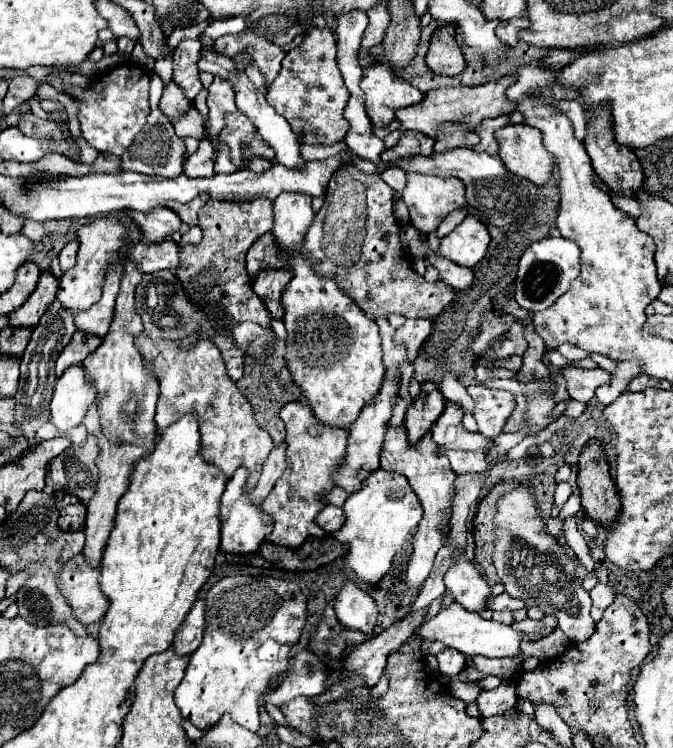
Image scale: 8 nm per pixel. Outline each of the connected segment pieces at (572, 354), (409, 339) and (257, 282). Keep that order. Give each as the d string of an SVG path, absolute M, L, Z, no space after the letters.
M561 344L561 348L557 348L557 350L559 350L565 358L569 358L569 360L583 360L583 358L589 356L585 350L579 350L579 348L571 346L571 344Z
M405 320L401 328L395 332L395 342L405 346L407 360L413 362L425 338L431 334L431 320Z
M261 270L261 274L255 276L253 280L253 290L257 292L257 296L265 302L267 310L271 312L273 318L281 318L283 316L283 306L281 306L281 294L287 288L287 282L293 278L291 270Z

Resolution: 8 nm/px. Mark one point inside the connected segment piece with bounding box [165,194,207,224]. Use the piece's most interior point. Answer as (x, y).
(187, 212)

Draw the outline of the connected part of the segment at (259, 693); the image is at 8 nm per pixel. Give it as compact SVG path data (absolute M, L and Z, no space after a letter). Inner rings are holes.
M229 576L229 578L221 578L217 584L213 584L207 590L205 602L207 602L207 606L205 606L205 634L203 634L203 642L189 658L189 666L185 670L185 678L183 678L183 682L175 690L175 704L179 706L181 716L185 716L191 724L195 724L201 730L213 728L225 714L229 714L233 722L245 726L251 732L257 732L259 730L259 700L271 690L271 680L277 678L279 674L283 674L289 668L289 652L299 642L301 630L303 630L305 620L307 620L307 598L301 592L301 588L297 584L293 584L293 582L289 582L289 580L279 580L279 578L271 578L271 576Z

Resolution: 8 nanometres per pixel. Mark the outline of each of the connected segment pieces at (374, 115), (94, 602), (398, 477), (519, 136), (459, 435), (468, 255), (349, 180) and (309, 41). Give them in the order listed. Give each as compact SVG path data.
M375 64L363 70L361 90L367 96L367 114L377 128L387 128L395 112L423 100L423 92L399 78L389 66Z
M81 554L65 562L57 572L59 592L71 606L73 616L87 626L99 622L109 608L107 598L99 590L97 578L99 570L89 568Z
M379 468L363 482L363 490L347 498L343 510L345 524L331 536L351 548L345 556L347 566L367 584L377 584L389 572L391 560L405 538L417 530L419 518L423 516L419 498L415 498L415 492L403 474Z
M509 124L495 132L499 142L499 158L511 174L541 186L553 172L553 156L543 146L543 134L525 124Z
M447 402L443 408L443 414L437 418L437 422L431 426L431 434L435 442L445 450L479 450L483 448L489 438L483 434L467 432L461 426L463 420L463 408L455 402Z
M469 214L451 234L439 242L439 252L443 258L459 266L473 268L485 256L489 240L491 236L487 226Z
M347 164L333 174L325 192L325 202L309 226L301 254L313 262L315 274L333 278L339 290L351 296L371 320L387 318L389 314L401 314L405 318L435 318L453 300L453 288L449 288L445 282L441 282L441 286L433 286L425 282L423 276L413 272L399 234L401 224L393 216L393 190L377 174L365 174Z
M313 28L305 32L303 44L283 58L281 72L265 94L275 112L291 124L301 144L337 144L343 142L349 130L349 122L343 116L349 92L343 86L335 54L337 48L331 28Z

